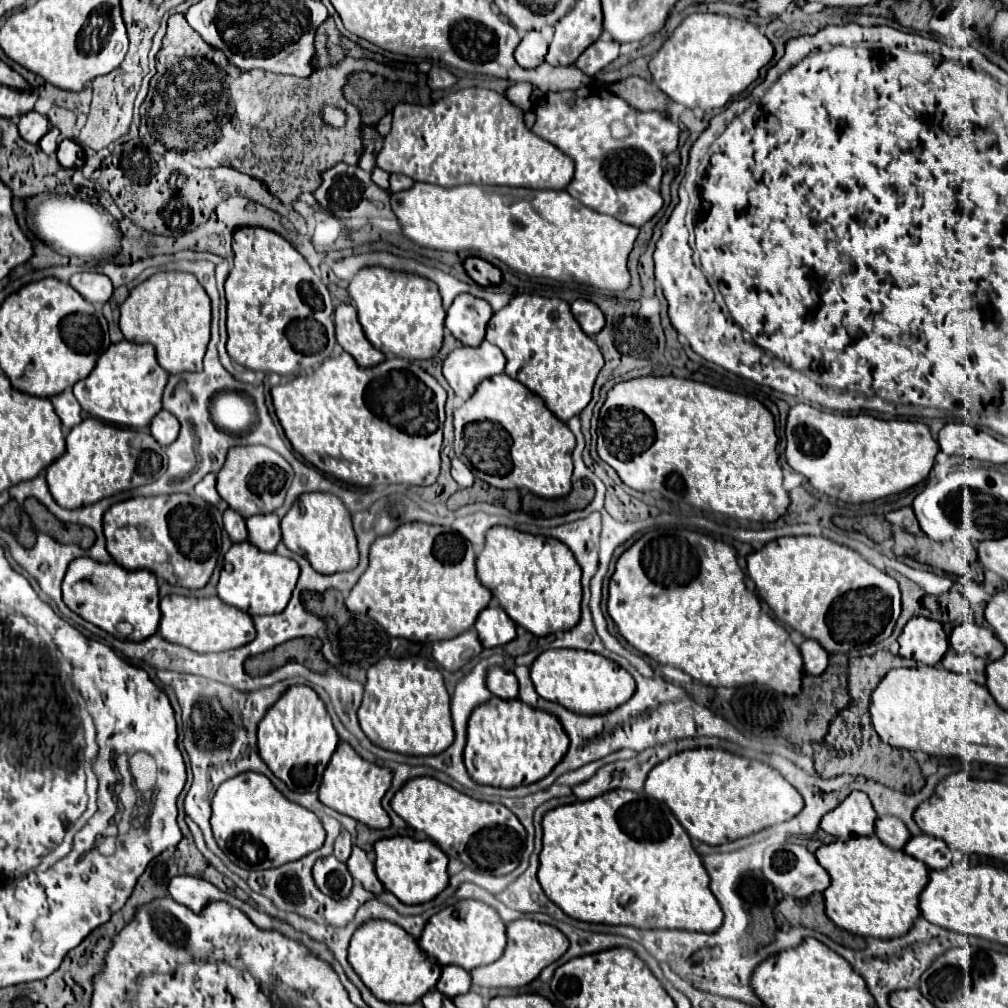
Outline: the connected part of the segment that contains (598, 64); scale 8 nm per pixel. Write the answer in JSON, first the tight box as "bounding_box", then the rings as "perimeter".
{"bounding_box":[575,38,619,78],"perimeter":[[[601,38],[601,40],[593,42],[593,46],[589,46],[585,50],[585,54],[581,54],[581,58],[579,58],[579,62],[575,62],[575,66],[593,78],[599,70],[603,70],[617,56],[619,56],[619,44],[615,40]]]}

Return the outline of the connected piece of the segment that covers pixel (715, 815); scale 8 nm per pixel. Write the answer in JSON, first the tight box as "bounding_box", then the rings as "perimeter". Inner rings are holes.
{"bounding_box":[645,750,803,844],"perimeter":[[[685,750],[657,764],[645,782],[645,792],[665,802],[691,838],[707,844],[725,844],[785,822],[803,810],[801,794],[771,766],[717,750]]]}

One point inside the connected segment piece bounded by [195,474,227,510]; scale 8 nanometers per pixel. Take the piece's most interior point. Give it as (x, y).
(205, 489)

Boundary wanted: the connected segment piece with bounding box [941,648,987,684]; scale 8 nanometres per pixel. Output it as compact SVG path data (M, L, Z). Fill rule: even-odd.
M949 648L941 664L951 672L969 676L977 684L985 684L985 678L987 678L985 676L985 666L987 666L987 662L983 658L977 658L973 654L959 654L957 650Z

